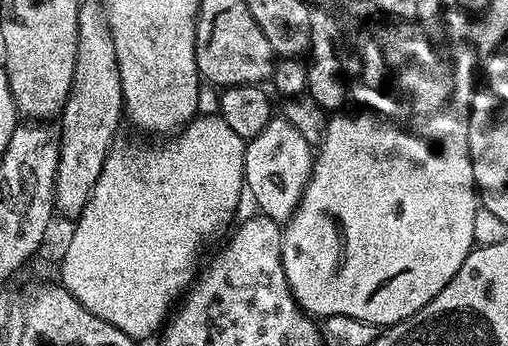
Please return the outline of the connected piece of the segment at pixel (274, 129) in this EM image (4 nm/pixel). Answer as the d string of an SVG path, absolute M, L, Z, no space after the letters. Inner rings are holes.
M273 118L257 134L257 138L246 141L243 149L243 161L245 162L245 178L243 179L246 191L249 196L255 199L255 204L262 215L276 222L286 222L290 220L295 212L295 207L303 201L303 191L311 177L311 166L313 163L313 145L305 142L301 134L294 126L289 126L289 122L282 118Z

